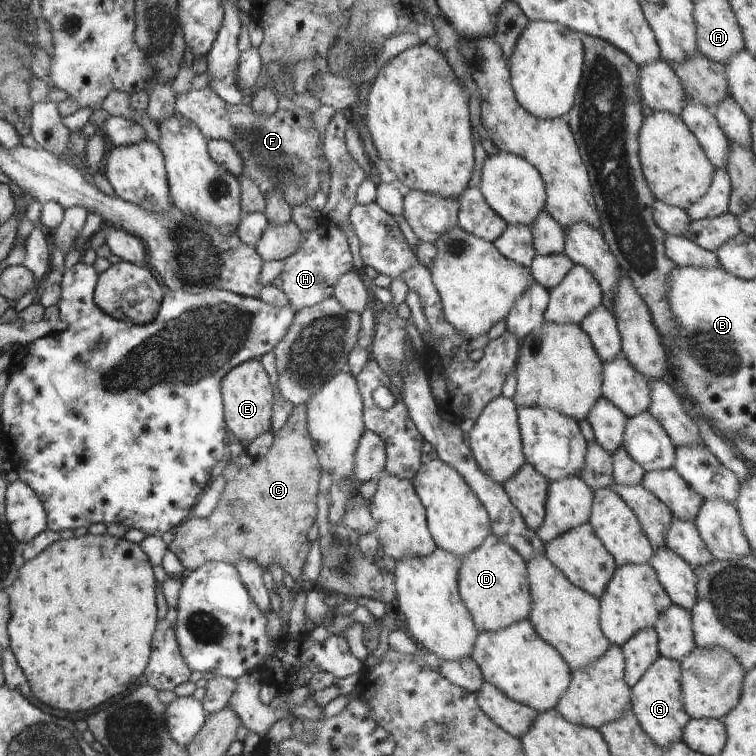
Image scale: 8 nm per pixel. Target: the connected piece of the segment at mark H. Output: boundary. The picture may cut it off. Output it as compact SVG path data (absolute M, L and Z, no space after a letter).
M321 214L316 220L316 228L301 232L301 236L300 248L283 260L284 266L279 274L282 279L281 289L295 311L316 306L322 300L330 298L334 294L334 286L338 279L353 269L352 260L354 260L348 246L347 235L328 218L328 215Z

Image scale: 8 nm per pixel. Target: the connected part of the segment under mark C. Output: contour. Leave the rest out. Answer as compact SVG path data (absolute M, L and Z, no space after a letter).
M307 405L291 406L289 411L286 423L273 436L272 445L265 456L253 458L252 464L246 468L240 468L232 460L225 465L221 475L226 478L226 486L212 514L200 519L190 516L173 531L175 538L167 547L178 557L186 573L194 572L204 563L214 560L234 565L236 560L246 559L254 560L264 569L270 568L276 562L296 583L300 580L304 560L310 548L308 528L316 520L316 497L319 494L321 466L308 432Z

